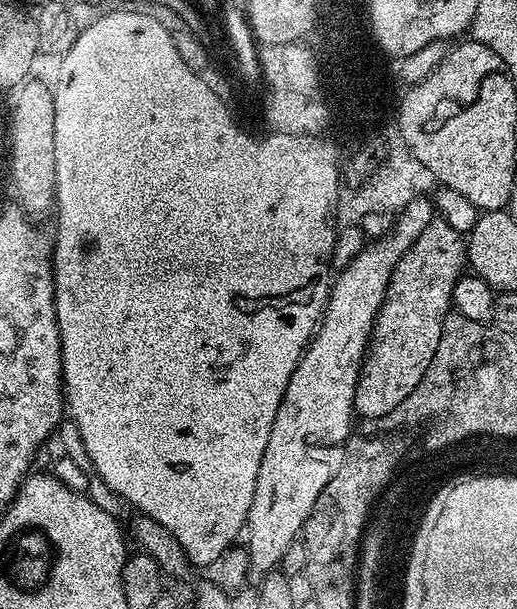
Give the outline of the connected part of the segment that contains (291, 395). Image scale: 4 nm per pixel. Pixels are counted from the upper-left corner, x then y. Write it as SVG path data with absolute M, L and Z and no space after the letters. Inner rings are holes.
M418 197L406 208L397 211L397 218L398 223L391 228L387 238L364 245L347 266L337 271L330 287L330 297L326 299L326 308L322 311L322 321L318 323L314 337L307 344L298 367L288 380L284 400L280 400L272 432L268 432L268 448L264 448L264 460L260 460L256 492L252 496L252 508L246 517L244 531L244 546L252 554L252 568L258 576L271 573L274 567L281 563L288 546L299 541L302 526L312 512L312 504L316 504L316 496L320 496L320 492L324 492L324 484L328 484L332 466L310 458L310 446L338 446L349 436L350 421L356 418L354 393L358 375L362 373L362 363L366 360L370 335L374 333L374 321L390 283L390 273L396 268L404 252L408 252L416 236L420 236L420 232L424 232L424 228L428 228L428 224L435 221L434 203L429 197Z

